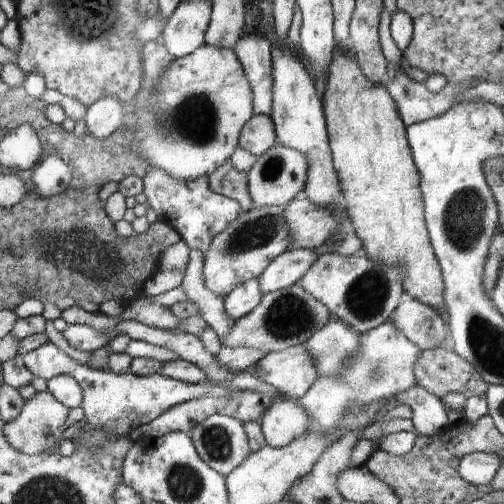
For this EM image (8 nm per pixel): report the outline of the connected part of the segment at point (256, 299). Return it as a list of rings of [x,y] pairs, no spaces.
[[[254,278],[240,284],[224,297],[224,310],[230,318],[238,320],[252,312],[262,302],[262,290],[258,284],[260,278]]]

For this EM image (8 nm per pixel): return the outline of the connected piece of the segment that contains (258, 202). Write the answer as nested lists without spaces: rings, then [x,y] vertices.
[[[276,142],[270,150],[258,157],[247,174],[248,192],[256,207],[283,207],[292,202],[298,196],[298,192],[304,192],[306,178],[308,178],[308,162],[304,158],[304,154],[298,150]]]

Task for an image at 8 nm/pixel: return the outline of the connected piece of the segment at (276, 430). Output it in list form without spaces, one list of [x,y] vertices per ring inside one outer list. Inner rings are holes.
[[[287,397],[273,401],[262,413],[260,428],[267,444],[272,448],[282,448],[292,440],[308,432],[310,416],[304,412],[298,399]]]

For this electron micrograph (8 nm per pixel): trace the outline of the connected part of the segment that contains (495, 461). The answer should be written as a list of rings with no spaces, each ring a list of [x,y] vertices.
[[[474,452],[460,460],[458,470],[464,480],[478,485],[488,484],[501,466],[502,454]]]

